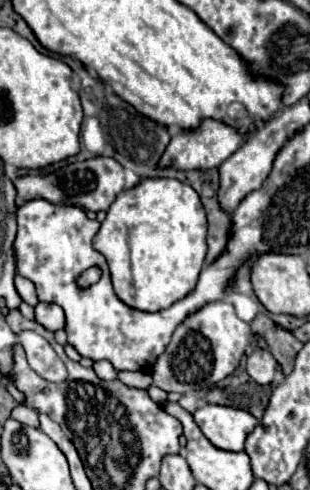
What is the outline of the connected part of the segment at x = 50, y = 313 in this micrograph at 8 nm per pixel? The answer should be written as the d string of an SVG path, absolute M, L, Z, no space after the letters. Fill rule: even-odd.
M37 303L35 305L35 321L49 331L59 331L65 327L65 313L59 305Z

